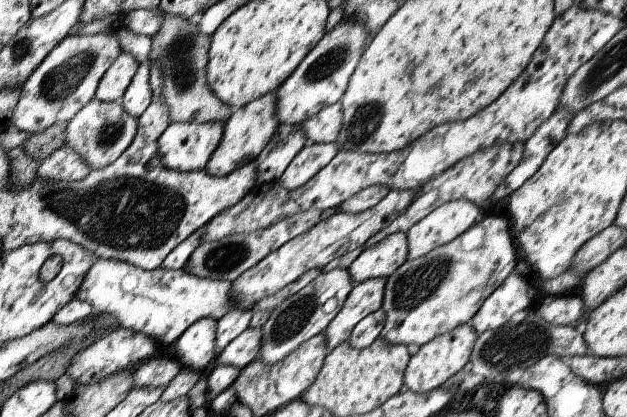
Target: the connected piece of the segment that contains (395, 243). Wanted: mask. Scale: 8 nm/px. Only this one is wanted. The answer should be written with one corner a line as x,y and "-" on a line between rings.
394,232
375,246
363,249
347,270
356,284
365,279
389,278
407,260
408,254
407,235

